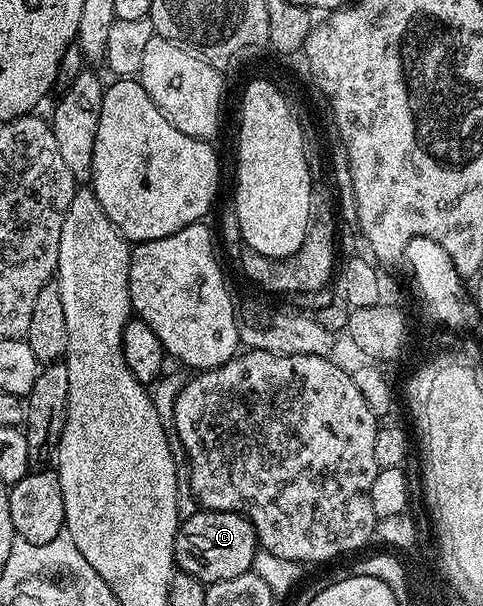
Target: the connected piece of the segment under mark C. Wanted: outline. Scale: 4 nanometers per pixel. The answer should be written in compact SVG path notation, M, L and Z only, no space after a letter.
M197 509L192 517L183 520L174 537L176 566L201 583L230 581L253 570L258 550L256 530L239 511L205 511Z

